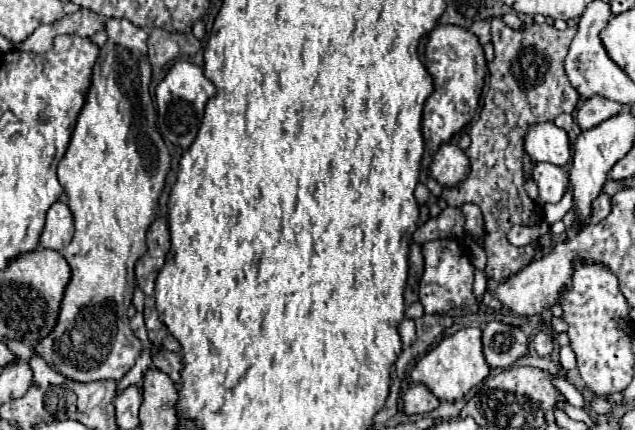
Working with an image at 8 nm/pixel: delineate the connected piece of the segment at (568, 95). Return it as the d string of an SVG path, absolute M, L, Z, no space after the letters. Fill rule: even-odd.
M491 19L495 59L489 63L489 91L484 96L479 121L469 131L471 147L467 149L467 155L471 159L471 173L455 189L443 189L441 197L451 207L463 205L463 203L475 203L485 215L485 235L481 239L481 245L487 253L485 275L497 283L513 277L517 271L527 267L537 253L535 243L529 243L525 247L513 247L507 239L507 231L513 225L533 227L541 221L537 203L527 195L527 191L523 191L523 137L531 125L541 121L553 121L557 115L573 113L573 109L577 107L579 95L569 83L565 73L565 57L575 33L577 33L577 27L567 27L565 31L559 31L547 23L543 25L533 23L525 27L525 31L513 31L505 23L501 23L501 19Z

